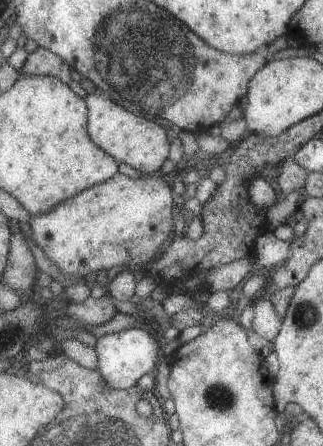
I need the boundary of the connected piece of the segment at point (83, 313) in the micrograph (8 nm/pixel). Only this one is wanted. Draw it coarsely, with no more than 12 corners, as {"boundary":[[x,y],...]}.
{"boundary":[[103,294],[69,303],[67,315],[79,325],[97,326],[118,311]]}

